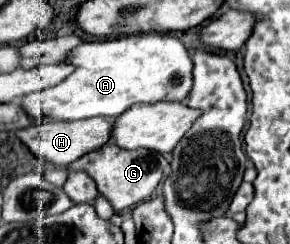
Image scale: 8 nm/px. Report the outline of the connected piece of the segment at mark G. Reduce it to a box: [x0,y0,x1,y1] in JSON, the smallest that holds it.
[68,142,162,212]

